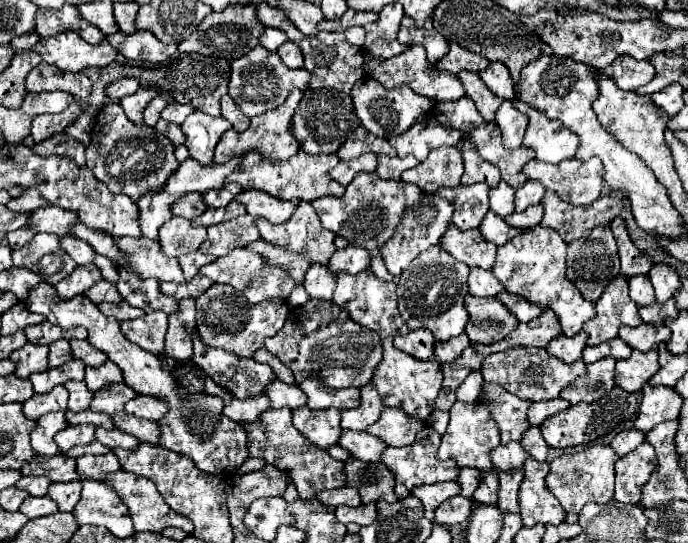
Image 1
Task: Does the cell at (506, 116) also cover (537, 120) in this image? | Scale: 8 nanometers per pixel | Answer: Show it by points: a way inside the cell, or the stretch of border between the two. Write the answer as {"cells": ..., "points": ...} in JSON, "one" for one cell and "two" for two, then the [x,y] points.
{"cells":"two","points":[[514,100],[514,108],[520,109],[521,113],[524,113],[529,120],[523,144]]}

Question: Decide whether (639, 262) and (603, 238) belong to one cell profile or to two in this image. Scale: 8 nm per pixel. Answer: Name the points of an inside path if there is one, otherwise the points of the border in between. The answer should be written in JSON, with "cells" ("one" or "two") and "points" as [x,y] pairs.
{"cells":"two","points":[[610,225],[617,242],[618,256],[621,262],[620,274]]}

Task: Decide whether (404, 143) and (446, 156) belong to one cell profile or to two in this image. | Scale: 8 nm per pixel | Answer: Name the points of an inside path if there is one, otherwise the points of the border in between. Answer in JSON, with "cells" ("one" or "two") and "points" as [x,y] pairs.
{"cells":"two","points":[[418,162],[423,162],[429,156],[429,153],[433,149],[438,149],[444,146],[459,146]]}

